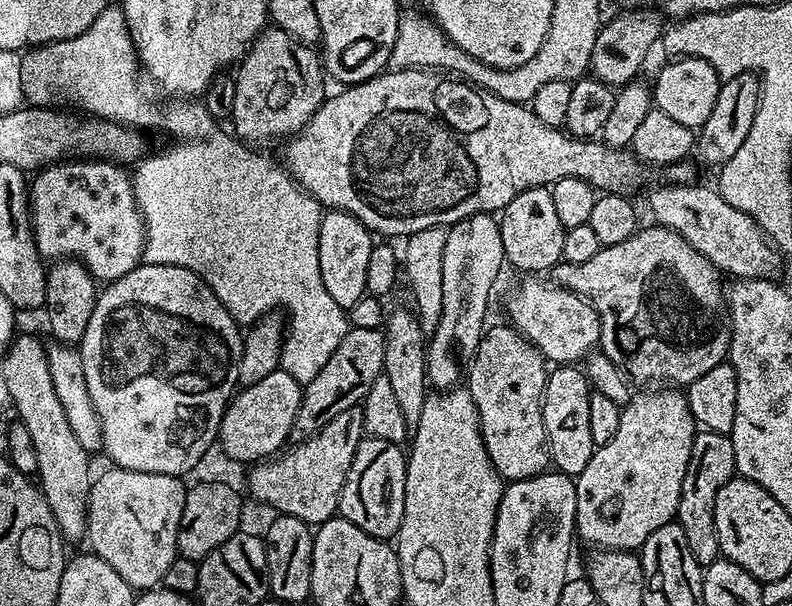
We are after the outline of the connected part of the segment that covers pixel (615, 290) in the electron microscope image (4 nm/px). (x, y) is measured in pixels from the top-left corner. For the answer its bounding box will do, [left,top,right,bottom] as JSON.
[550,226,732,386]

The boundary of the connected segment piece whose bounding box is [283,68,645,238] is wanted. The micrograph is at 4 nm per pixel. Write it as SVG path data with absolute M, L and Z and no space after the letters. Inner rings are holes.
M407 68L406 70L385 70L379 76L370 78L361 84L345 87L344 92L337 96L329 95L321 104L319 110L306 122L306 126L300 129L294 136L287 137L284 148L284 160L287 171L293 180L318 201L325 209L349 212L354 218L358 218L365 224L369 232L379 234L381 237L401 236L407 238L414 235L418 230L451 226L467 216L473 216L479 212L489 214L499 213L518 194L522 194L531 188L543 188L557 184L562 178L582 178L587 184L604 194L628 194L635 186L636 180L644 176L645 169L641 161L636 159L635 152L624 146L605 144L599 139L575 139L567 131L546 126L546 122L536 117L531 107L514 102L506 102L494 94L490 94L485 88L477 88L475 84L469 84L463 78L453 78L448 74L441 74L436 70L426 68Z

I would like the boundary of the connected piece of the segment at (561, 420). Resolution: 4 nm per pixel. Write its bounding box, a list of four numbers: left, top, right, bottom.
[544,366,598,477]

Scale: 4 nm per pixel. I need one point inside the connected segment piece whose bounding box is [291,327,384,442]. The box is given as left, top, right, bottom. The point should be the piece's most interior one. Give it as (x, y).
(341, 385)

